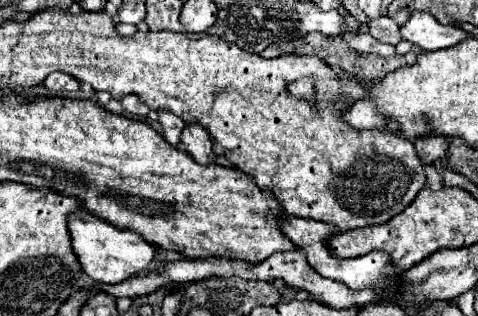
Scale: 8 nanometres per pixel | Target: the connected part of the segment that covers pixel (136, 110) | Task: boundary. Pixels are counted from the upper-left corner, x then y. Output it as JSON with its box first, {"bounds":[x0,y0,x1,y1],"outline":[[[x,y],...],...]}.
{"bounds":[120,94,150,116],"outline":[[[128,94],[128,96],[124,96],[120,102],[122,102],[122,108],[124,108],[126,112],[130,112],[130,114],[146,116],[146,114],[150,112],[150,108],[148,108],[146,104],[142,104],[142,102],[138,100],[138,96],[136,96],[136,94]]]}

